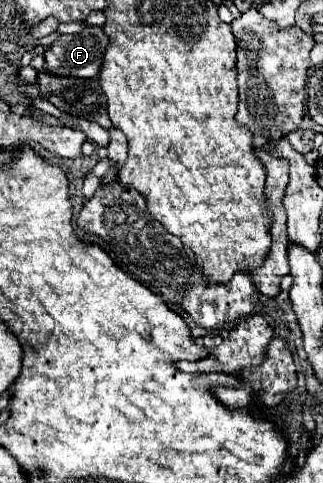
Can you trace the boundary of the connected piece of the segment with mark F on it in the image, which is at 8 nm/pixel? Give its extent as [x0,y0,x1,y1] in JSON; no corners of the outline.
[43,27,107,77]

